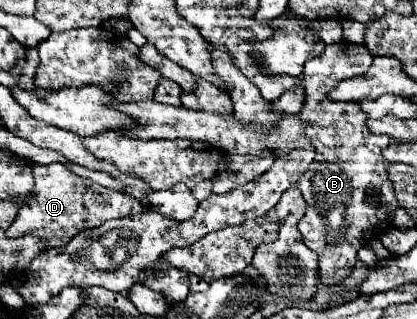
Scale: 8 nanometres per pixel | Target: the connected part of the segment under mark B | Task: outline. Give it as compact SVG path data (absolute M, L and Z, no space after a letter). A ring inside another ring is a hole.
M341 40L337 44L325 46L325 52L321 56L307 60L307 64L303 66L303 70L305 70L303 80L305 80L305 94L307 96L305 96L305 104L299 112L299 116L303 122L309 122L309 126L305 126L305 134L311 140L311 144L315 148L315 160L319 160L319 162L311 162L309 170L299 180L299 188L303 192L303 198L307 200L307 212L305 212L303 220L299 222L299 232L305 240L305 244L319 254L319 278L327 286L337 286L345 278L351 276L351 270L357 262L357 250L365 244L365 240L379 236L383 228L389 230L391 222L393 222L393 214L399 208L399 204L395 200L393 184L387 174L389 162L381 154L383 148L387 148L387 144L393 142L393 138L371 134L367 128L367 116L359 108L359 104L335 102L331 98L327 98L329 92L335 88L335 84L339 84L341 80L363 76L367 72L367 68L371 66L371 60L373 60L373 54L367 48L361 48L357 44Z

